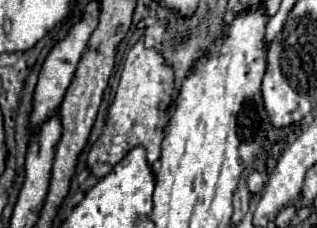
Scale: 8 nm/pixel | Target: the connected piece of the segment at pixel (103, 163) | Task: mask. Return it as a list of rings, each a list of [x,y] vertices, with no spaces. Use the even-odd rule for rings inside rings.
[[[136,42],[128,52],[104,132],[88,152],[86,164],[94,176],[106,176],[134,146],[146,148],[150,164],[160,158],[160,144],[164,138],[164,126],[170,120],[174,90],[174,68],[164,60],[162,52],[146,48],[144,42]]]

